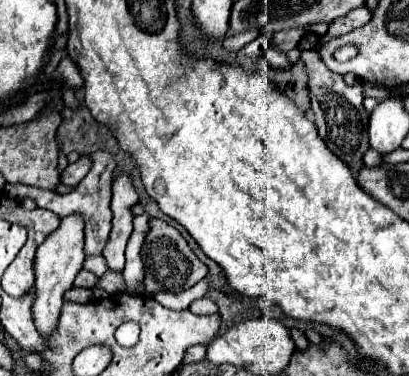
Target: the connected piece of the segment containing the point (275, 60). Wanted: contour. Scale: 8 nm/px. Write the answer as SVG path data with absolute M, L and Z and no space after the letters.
M270 45L270 47L264 51L264 55L266 55L266 59L268 59L268 63L270 63L272 67L282 67L282 69L288 69L288 67L290 67L290 61L288 61L286 53L278 51L274 45Z

